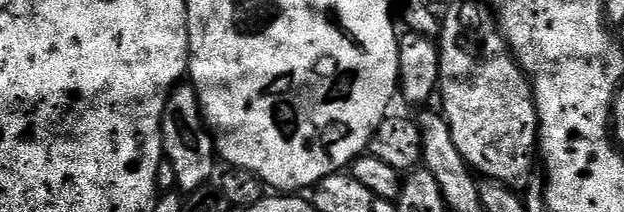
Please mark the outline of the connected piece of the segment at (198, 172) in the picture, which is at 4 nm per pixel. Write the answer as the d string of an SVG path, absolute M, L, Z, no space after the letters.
M193 85L175 86L174 91L170 93L170 99L166 101L162 117L162 152L165 161L170 162L176 172L179 191L201 191L205 187L202 185L214 174L214 162L216 163L214 136L202 116L202 106L198 102L198 94L194 91Z

